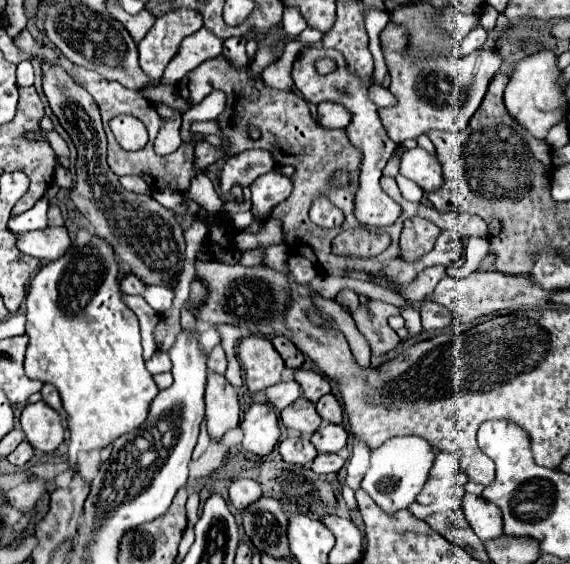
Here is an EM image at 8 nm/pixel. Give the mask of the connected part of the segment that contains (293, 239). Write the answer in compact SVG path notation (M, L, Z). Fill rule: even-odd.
M219 54L217 58L203 62L199 68L189 72L177 84L179 96L183 100L187 100L191 106L201 102L213 90L221 90L227 96L227 106L217 116L217 124L219 124L219 130L221 130L221 146L229 146L227 156L235 156L237 152L251 150L251 148L261 148L261 150L271 152L275 164L283 164L283 166L289 164L289 166L295 168L295 174L291 176L293 192L291 192L291 196L287 200L283 200L281 206L275 206L271 216L275 216L275 218L279 218L283 222L283 234L285 234L287 248L291 252L297 252L301 256L309 258L317 268L327 270L331 276L339 276L341 270L345 270L345 268L355 268L355 270L383 272L393 282L407 284L427 266L435 266L435 264L449 266L449 264L453 264L463 254L463 242L461 242L463 236L471 236L471 232L481 232L481 218L477 218L477 216L471 218L471 214L467 214L467 212L437 212L433 206L425 206L421 202L419 204L407 202L401 196L395 178L387 178L385 180L385 192L391 198L395 198L395 202L399 202L403 206L401 218L395 224L385 228L385 232L391 236L391 246L385 252L381 252L379 256L373 256L373 258L345 258L345 256L331 254L331 240L341 230L357 226L357 224L360 225L353 211L355 208L355 194L357 188L359 188L361 164L355 164L355 162L349 162L349 160L351 158L361 158L361 154L347 140L345 128L331 130L331 128L319 126L319 122L311 118L309 106L301 96L297 96L295 92L283 92L283 90L269 88L263 82L261 74L251 74L251 62L247 62L245 66L239 68L227 56ZM249 124L253 124L253 126L257 126L261 130L261 138L255 140L255 142L245 136L245 128ZM339 169L348 172L350 183L345 188L330 188L328 184L332 180L333 170ZM320 194L326 196L333 204L345 211L344 214L347 214L341 228L327 230L327 228L319 228L317 224L313 224L309 220L311 200ZM411 216L421 216L421 218L431 220L433 224L437 224L441 228L441 236L437 238L431 252L427 252L419 260L407 262L407 260L401 260L401 256L399 256L399 234L403 230L403 220L407 220Z

